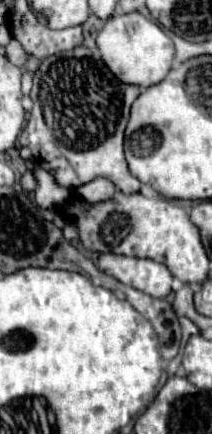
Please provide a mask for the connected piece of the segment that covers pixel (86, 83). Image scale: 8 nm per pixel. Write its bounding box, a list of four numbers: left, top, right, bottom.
[20,46,140,194]

